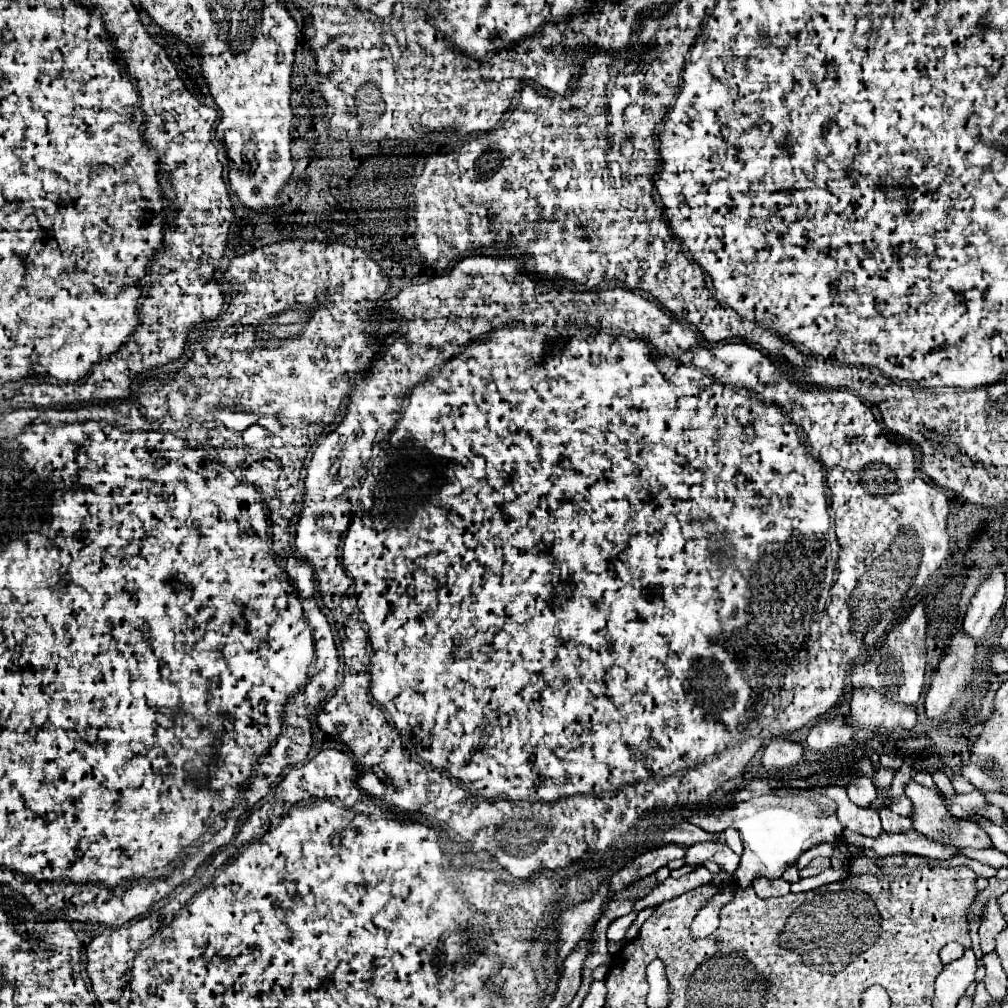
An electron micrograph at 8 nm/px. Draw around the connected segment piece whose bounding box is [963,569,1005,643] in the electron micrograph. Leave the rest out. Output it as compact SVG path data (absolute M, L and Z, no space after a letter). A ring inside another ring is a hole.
M995 569L989 575L989 579L985 579L979 585L975 597L971 599L963 621L963 631L979 643L985 641L989 625L993 623L997 611L1003 605L1003 597L1005 597L1005 575L1001 569Z

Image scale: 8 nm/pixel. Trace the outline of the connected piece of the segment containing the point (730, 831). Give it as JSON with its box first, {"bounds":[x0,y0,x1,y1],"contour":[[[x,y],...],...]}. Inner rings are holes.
{"bounds":[723,827,743,855],"contour":[[[733,827],[725,829],[725,831],[723,831],[723,837],[725,837],[727,845],[729,845],[737,855],[741,855],[741,853],[743,853],[743,844],[739,833],[737,833],[737,829],[733,829]]]}

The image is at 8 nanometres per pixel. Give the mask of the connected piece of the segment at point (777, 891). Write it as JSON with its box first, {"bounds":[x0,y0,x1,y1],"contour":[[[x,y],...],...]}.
{"bounds":[753,877,789,897],"contour":[[[757,877],[757,881],[753,881],[753,889],[759,897],[779,897],[789,893],[789,883],[785,879],[765,881],[765,877]]]}

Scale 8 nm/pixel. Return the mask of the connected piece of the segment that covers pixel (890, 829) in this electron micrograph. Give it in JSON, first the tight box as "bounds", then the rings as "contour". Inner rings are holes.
{"bounds":[879,807,913,833],"contour":[[[883,807],[879,811],[879,815],[881,815],[881,821],[883,821],[885,833],[905,833],[905,831],[913,831],[913,821],[909,817],[895,815],[889,807]]]}

